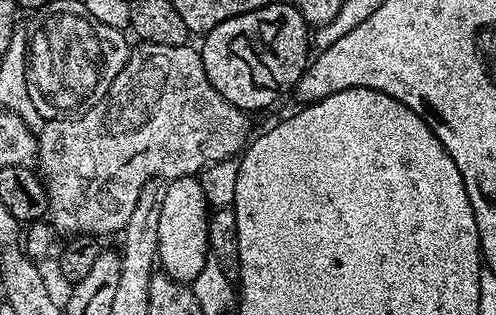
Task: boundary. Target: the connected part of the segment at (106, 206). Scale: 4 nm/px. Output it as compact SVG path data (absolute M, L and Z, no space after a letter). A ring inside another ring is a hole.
M140 43L137 46L137 49L135 46L129 52L128 62L125 63L122 71L118 71L115 79L105 88L104 97L97 105L90 107L86 112L75 117L59 121L49 121L39 130L36 161L38 166L40 165L40 169L38 168L39 176L42 178L48 193L46 221L52 229L54 227L60 233L68 233L64 235L119 234L124 228L126 219L130 219L130 214L134 212L134 203L138 203L138 195L142 195L142 187L146 187L148 181L190 177L199 174L200 171L196 165L200 165L205 169L207 165L213 165L219 161L233 160L249 144L250 136L248 137L248 121L244 118L247 117L245 110L238 108L237 105L231 105L226 98L220 101L223 95L210 83L210 79L206 75L206 67L200 58L199 48L193 47L191 44L166 47L165 45Z

